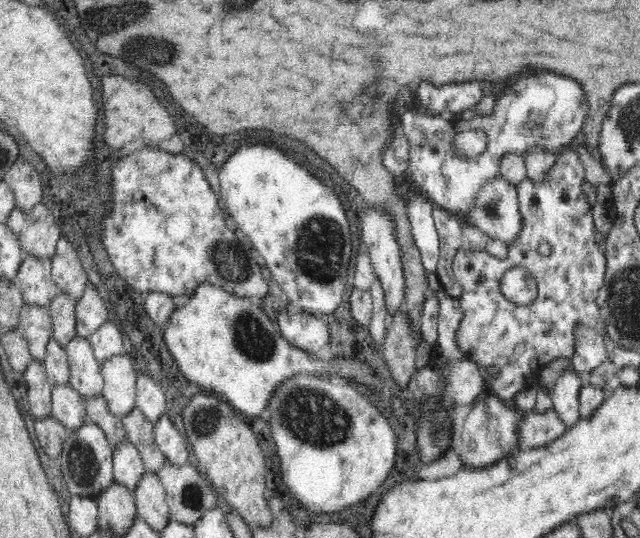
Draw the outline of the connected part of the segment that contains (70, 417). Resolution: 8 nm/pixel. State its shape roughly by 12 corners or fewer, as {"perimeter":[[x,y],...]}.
{"perimeter":[[70,382],[53,387],[52,416],[67,432],[87,422],[86,400]]}

